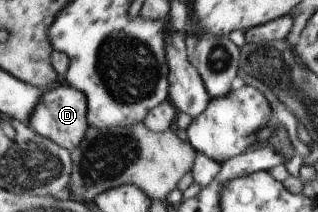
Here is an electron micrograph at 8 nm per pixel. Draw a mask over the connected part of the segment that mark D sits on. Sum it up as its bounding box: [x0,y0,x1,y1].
[29,82,89,151]

